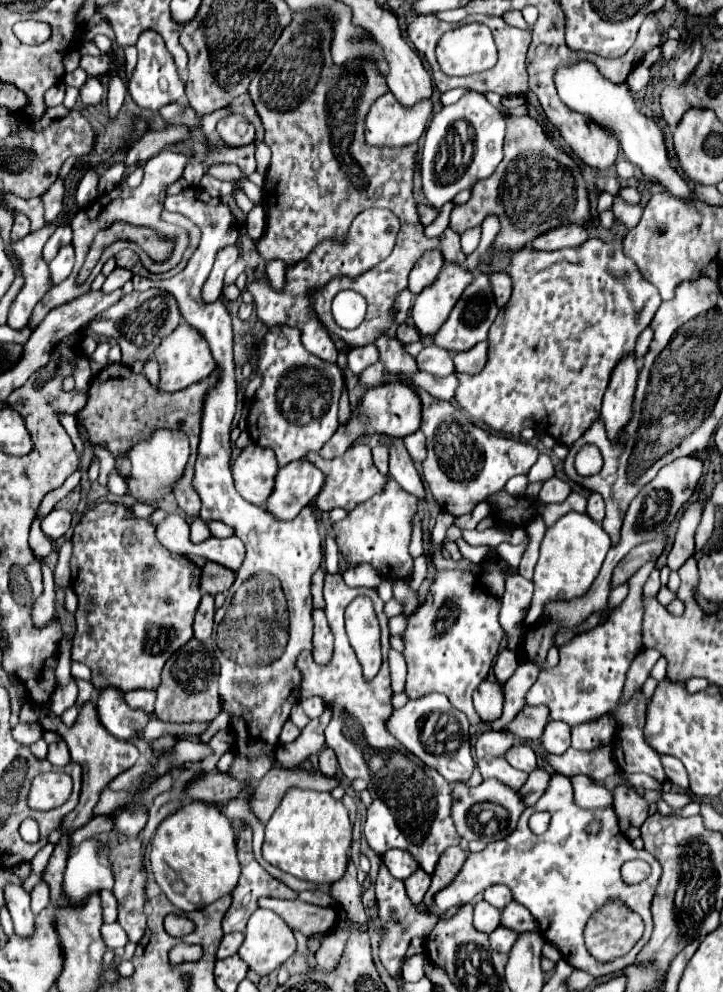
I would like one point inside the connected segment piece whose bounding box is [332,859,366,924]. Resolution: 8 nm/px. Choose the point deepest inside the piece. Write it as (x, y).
(347, 890)

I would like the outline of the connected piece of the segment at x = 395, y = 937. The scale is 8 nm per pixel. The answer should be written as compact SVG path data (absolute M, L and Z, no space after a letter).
M380 866L380 872L378 872L378 878L376 878L376 902L378 902L378 908L380 908L380 920L382 920L382 926L384 926L384 938L380 942L380 960L384 964L384 968L396 976L400 964L402 964L402 958L406 954L406 948L410 944L410 940L416 936L416 930L432 930L438 922L438 918L434 916L420 916L410 898L406 896L406 888L404 888L404 882L402 880L396 880L394 876L388 874L388 870L384 866Z

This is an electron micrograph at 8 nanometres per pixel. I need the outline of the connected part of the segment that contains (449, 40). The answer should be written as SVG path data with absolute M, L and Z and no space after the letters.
M472 22L454 28L438 42L440 68L450 76L466 76L496 64L496 44L488 26Z

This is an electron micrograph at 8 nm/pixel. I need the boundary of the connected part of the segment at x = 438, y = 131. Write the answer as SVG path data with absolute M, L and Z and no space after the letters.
M470 92L456 104L444 106L434 114L424 136L420 162L422 190L432 206L444 206L460 190L472 188L478 180L488 178L496 170L502 162L504 126L506 116L478 92Z

